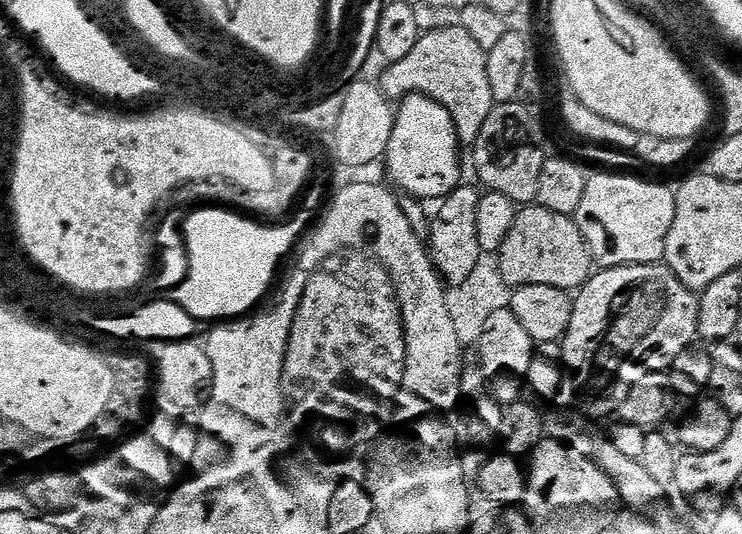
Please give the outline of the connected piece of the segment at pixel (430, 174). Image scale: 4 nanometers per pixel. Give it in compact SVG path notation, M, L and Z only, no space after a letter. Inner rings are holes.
M410 92L399 101L395 109L394 134L390 134L390 146L386 153L386 165L392 176L400 180L403 191L425 202L439 201L461 187L460 135L456 133L454 118L446 106L434 98Z

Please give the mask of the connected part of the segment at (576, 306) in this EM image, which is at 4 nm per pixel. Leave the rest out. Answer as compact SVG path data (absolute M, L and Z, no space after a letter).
M663 262L658 264L627 264L626 266L605 268L597 271L575 293L572 302L570 326L566 330L562 341L562 367L564 370L564 386L562 392L565 397L568 395L567 403L577 411L591 418L608 416L611 412L612 415L619 413L622 402L626 402L626 394L630 394L630 390L634 390L634 386L638 382L642 382L642 378L646 378L646 374L668 372L672 367L674 358L678 358L678 354L682 354L682 350L693 347L694 341L698 336L699 305L700 302L697 293L685 286L683 282L668 269L667 264Z

